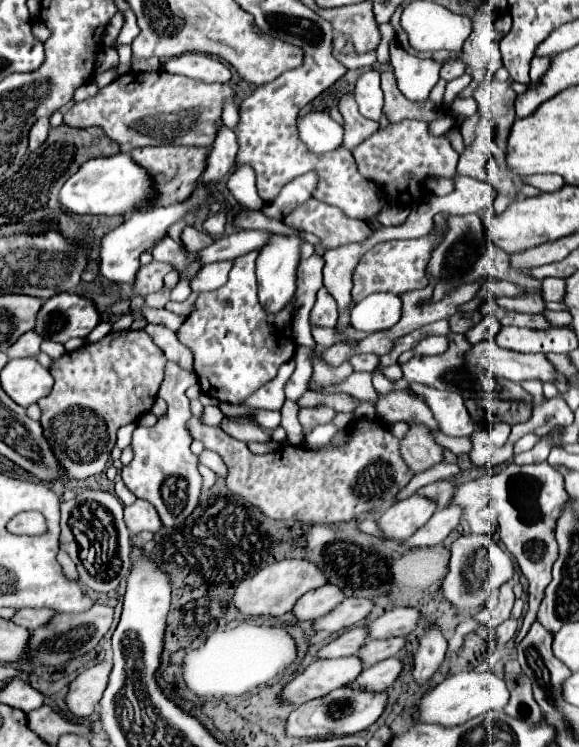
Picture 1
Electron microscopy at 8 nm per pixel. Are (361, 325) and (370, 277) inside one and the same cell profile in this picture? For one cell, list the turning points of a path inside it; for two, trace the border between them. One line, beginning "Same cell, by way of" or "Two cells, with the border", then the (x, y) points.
Two cells, with the border (354, 304), (358, 304), (360, 301), (362, 301), (363, 298), (366, 298), (368, 297), (368, 295), (377, 292), (388, 292), (400, 296)

